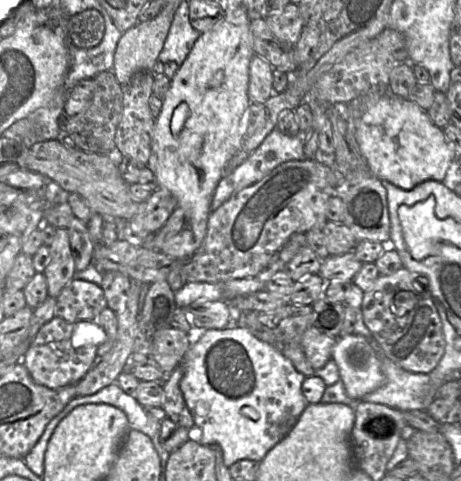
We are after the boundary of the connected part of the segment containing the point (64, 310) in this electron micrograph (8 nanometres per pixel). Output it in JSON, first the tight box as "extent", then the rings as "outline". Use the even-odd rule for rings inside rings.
{"extent":[55,278,107,322],"outline":[[[73,278],[56,298],[55,316],[68,322],[95,322],[107,306],[102,288],[92,282]]]}

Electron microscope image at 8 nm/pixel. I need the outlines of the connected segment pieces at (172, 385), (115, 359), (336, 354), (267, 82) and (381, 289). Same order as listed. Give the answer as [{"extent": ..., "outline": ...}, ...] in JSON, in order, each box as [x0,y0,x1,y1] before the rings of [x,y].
[{"extent":[161,365,194,429],"outline":[[[179,365],[163,381],[164,400],[161,408],[166,417],[179,426],[191,429],[194,420],[189,411],[180,389],[180,381],[183,377],[183,368]]]},{"extent":[75,279,146,397],"outline":[[[130,279],[125,307],[121,312],[115,312],[118,321],[116,341],[107,353],[96,356],[86,375],[75,384],[76,397],[93,395],[116,383],[119,374],[125,370],[126,361],[133,353],[142,285],[146,284]]]},{"extent":[331,335,384,400],"outline":[[[362,335],[339,336],[331,359],[336,362],[340,381],[352,399],[361,400],[384,382],[380,360],[369,340]]]},{"extent":[248,55,273,104],"outline":[[[254,55],[249,66],[248,99],[251,104],[265,102],[273,93],[273,68],[263,58]]]},{"extent":[361,266,445,374],"outline":[[[403,266],[393,274],[379,275],[374,286],[364,292],[361,310],[365,326],[388,359],[406,371],[429,374],[444,354],[445,339],[440,316],[427,289],[428,280],[419,276]]]}]

